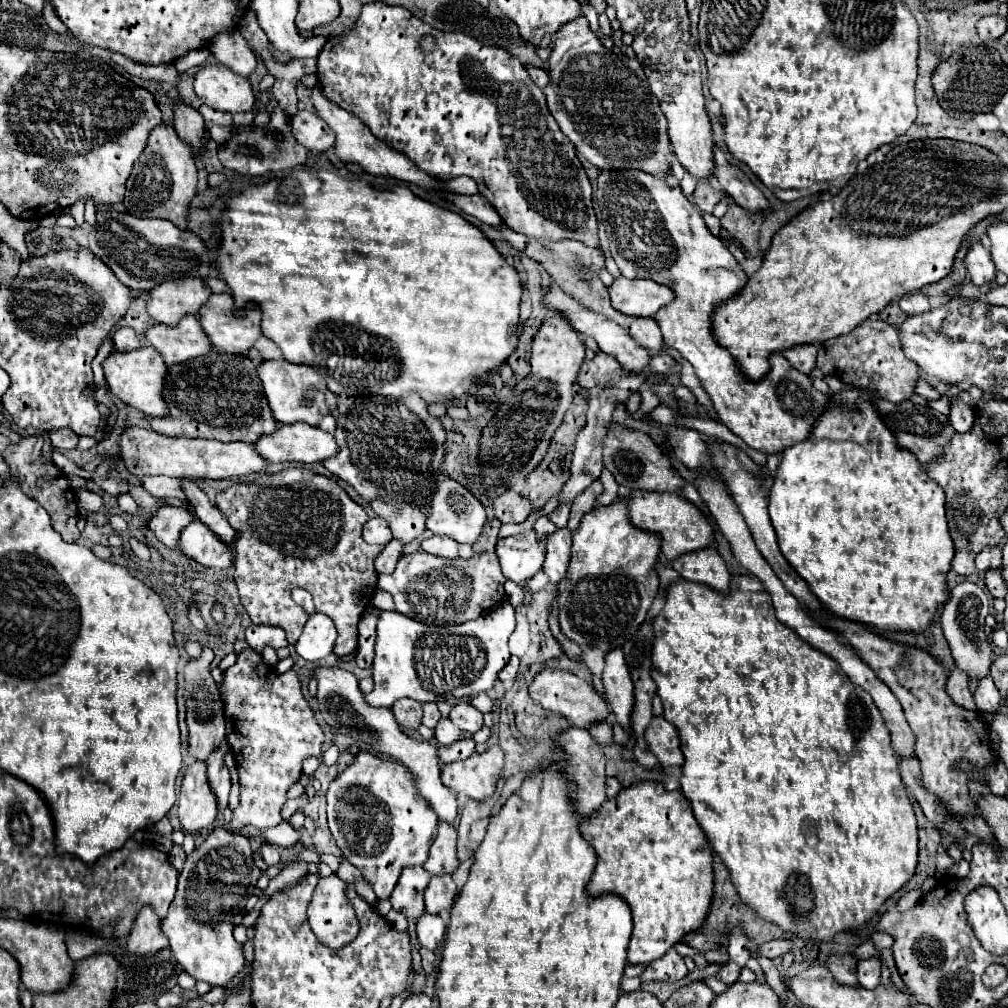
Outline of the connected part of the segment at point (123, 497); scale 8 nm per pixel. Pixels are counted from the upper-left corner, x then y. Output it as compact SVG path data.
M128 492L124 494L119 494L117 498L118 505L124 512L135 514L139 511L139 506Z

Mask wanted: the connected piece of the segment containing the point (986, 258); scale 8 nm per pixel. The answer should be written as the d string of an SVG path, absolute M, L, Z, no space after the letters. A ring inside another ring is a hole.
M971 243L971 249L965 257L965 263L967 263L967 271L969 271L969 275L977 287L995 281L997 269L991 261L989 249L985 249L983 243Z

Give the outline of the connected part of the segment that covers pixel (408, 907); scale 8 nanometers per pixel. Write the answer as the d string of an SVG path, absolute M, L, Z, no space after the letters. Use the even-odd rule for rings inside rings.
M405 867L395 891L389 897L393 909L403 913L407 919L419 921L419 917L425 913L423 893L429 885L429 879L431 875L423 867Z

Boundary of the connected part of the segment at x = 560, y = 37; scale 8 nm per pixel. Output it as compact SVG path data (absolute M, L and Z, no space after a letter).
M577 17L561 31L555 33L555 49L549 57L549 75L551 83L543 91L547 97L549 111L555 115L561 131L569 137L571 143L577 145L577 153L583 155L597 169L641 169L655 177L667 177L671 171L671 141L667 135L667 119L659 107L657 97L643 89L645 75L635 75L629 59L611 55L609 49L599 41L599 37L591 31L589 21L585 17Z

